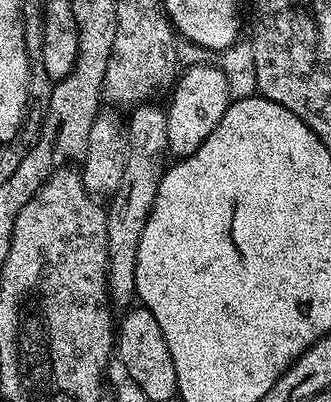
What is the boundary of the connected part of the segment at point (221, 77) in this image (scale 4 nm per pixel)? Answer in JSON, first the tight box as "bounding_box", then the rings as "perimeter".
{"bounding_box":[165,64,231,158],"perimeter":[[[197,64],[194,68],[189,68],[180,73],[178,75],[175,83],[172,85],[171,93],[173,92],[173,97],[170,98],[169,104],[167,103],[167,107],[165,108],[165,113],[167,114],[167,142],[169,143],[169,152],[177,158],[188,158],[193,156],[199,150],[199,146],[203,146],[203,142],[207,142],[207,138],[212,134],[215,130],[215,126],[219,126],[219,122],[223,118],[223,114],[230,108],[231,106],[231,97],[229,94],[229,83],[227,82],[227,78],[225,77],[225,72],[219,66],[214,66],[213,68],[209,64]]]}

